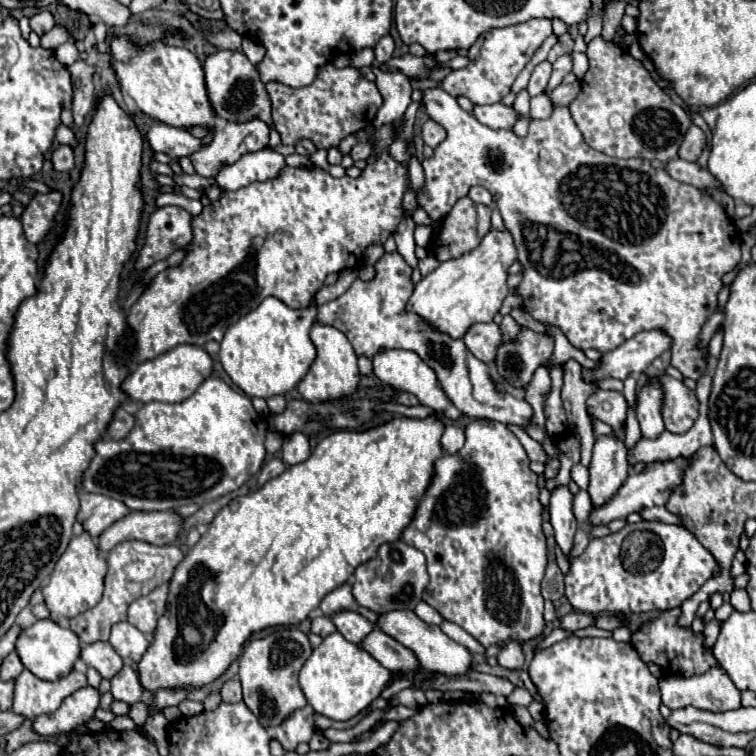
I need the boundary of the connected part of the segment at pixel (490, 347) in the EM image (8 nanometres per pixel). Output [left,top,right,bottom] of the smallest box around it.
[464,323,502,363]

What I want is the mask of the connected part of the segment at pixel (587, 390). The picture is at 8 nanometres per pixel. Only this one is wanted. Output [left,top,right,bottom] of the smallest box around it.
[562,359,594,467]

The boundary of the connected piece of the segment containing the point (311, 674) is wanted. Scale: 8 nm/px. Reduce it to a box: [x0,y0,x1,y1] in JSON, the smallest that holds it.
[300,631,390,721]

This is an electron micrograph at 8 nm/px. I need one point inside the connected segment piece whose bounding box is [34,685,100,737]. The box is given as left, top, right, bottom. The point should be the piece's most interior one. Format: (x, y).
(80, 706)

